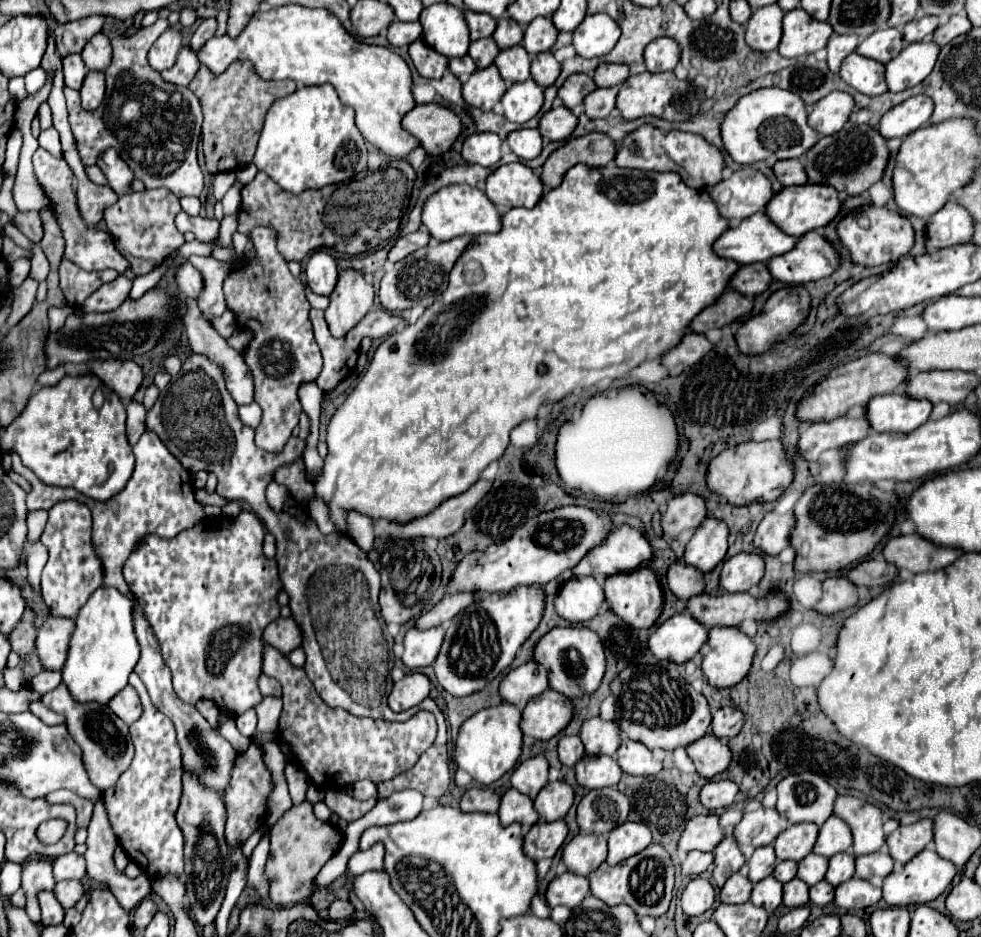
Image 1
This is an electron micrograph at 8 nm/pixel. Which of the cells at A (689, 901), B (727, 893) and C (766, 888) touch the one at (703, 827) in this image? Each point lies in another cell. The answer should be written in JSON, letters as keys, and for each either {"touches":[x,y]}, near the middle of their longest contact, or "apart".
{"A":"apart","B":"apart","C":"apart"}

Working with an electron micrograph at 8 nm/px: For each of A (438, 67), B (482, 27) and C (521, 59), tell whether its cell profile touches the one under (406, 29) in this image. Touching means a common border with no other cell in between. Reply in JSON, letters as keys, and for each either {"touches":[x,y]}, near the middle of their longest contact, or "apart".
{"A":{"touches":[413,41]},"B":"apart","C":"apart"}

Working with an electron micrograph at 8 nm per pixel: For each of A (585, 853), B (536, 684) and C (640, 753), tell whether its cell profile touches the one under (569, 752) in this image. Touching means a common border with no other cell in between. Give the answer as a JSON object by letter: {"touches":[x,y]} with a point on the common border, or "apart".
{"A":"apart","B":"apart","C":"apart"}

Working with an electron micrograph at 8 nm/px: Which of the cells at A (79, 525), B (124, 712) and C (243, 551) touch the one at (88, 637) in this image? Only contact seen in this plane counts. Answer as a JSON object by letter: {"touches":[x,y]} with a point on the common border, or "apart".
{"A":{"touches":[86,600]},"B":{"touches":[116,693]},"C":{"touches":[133,600]}}

